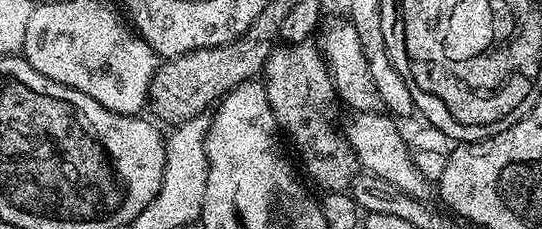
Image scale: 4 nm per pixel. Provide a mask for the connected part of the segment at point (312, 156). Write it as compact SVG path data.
M306 42L274 47L265 60L263 83L278 129L284 135L286 132L301 151L301 160L310 178L326 193L349 190L359 173L357 155L345 139L344 131L333 125L339 99L318 45Z

